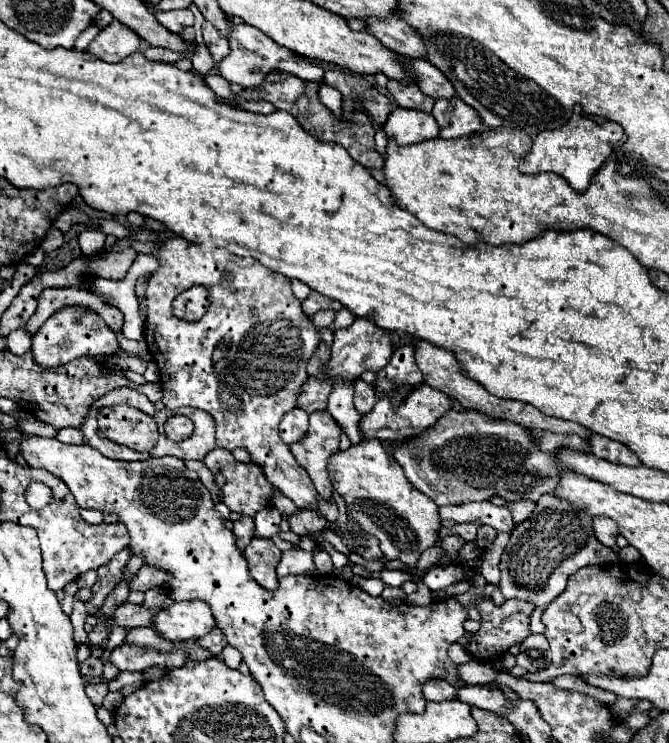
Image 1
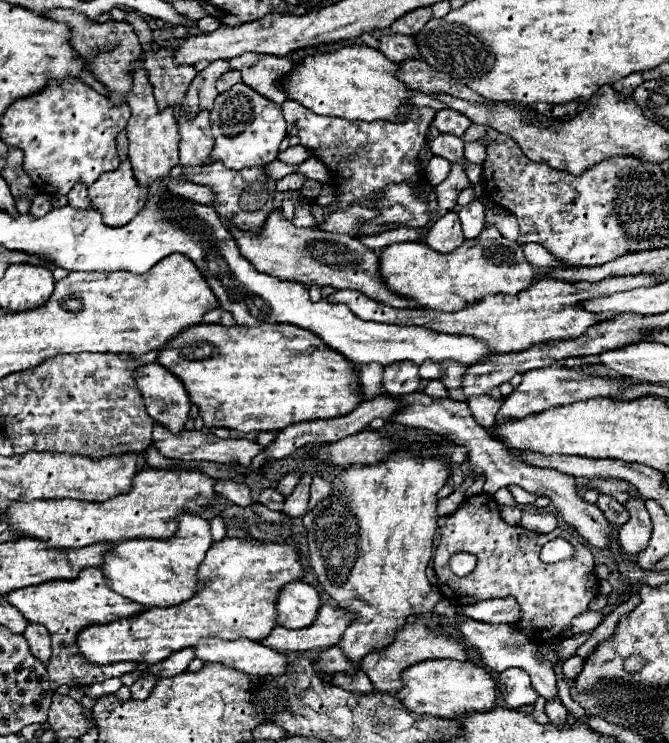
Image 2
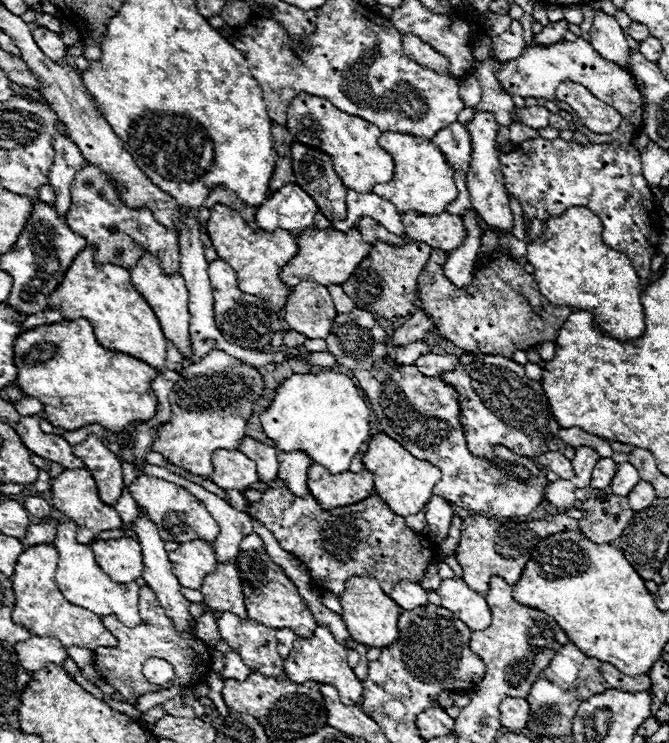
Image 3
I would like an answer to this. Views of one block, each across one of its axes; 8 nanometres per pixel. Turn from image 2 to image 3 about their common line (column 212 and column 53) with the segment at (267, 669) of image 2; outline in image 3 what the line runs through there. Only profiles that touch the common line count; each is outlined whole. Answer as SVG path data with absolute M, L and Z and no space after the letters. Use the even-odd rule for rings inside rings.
M30 636L24 642L14 644L14 650L20 658L20 664L28 668L30 672L42 670L46 664L64 664L68 658L66 646L60 644L58 638L48 638L48 636Z

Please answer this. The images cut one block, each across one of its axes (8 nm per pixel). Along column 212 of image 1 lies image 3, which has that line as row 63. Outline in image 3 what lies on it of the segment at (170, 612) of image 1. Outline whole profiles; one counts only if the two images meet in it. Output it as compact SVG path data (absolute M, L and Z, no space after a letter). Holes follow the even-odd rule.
M602 10L594 16L592 30L590 30L590 42L606 60L624 64L624 68L630 70L630 64L628 64L630 46L628 46L624 30L620 28L614 16Z

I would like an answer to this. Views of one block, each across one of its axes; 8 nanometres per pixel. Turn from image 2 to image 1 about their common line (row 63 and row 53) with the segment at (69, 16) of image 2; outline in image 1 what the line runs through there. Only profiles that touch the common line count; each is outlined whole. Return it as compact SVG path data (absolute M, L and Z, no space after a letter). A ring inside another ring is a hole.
M112 20L86 48L88 54L106 62L120 62L140 48L140 36L118 20Z

